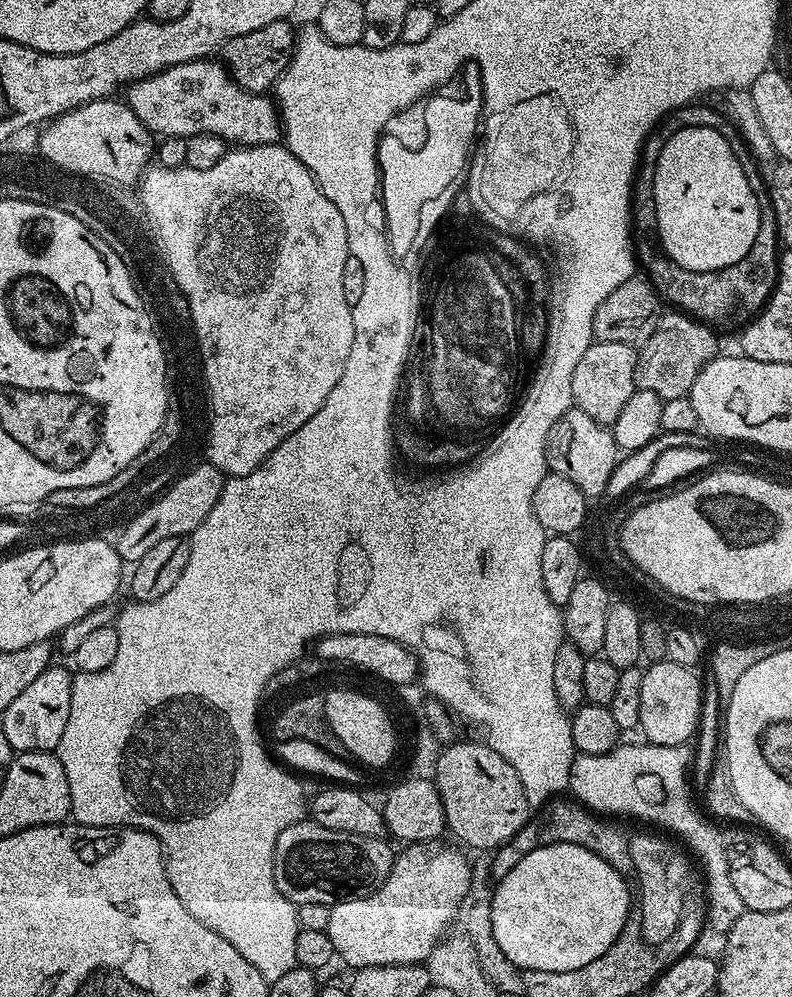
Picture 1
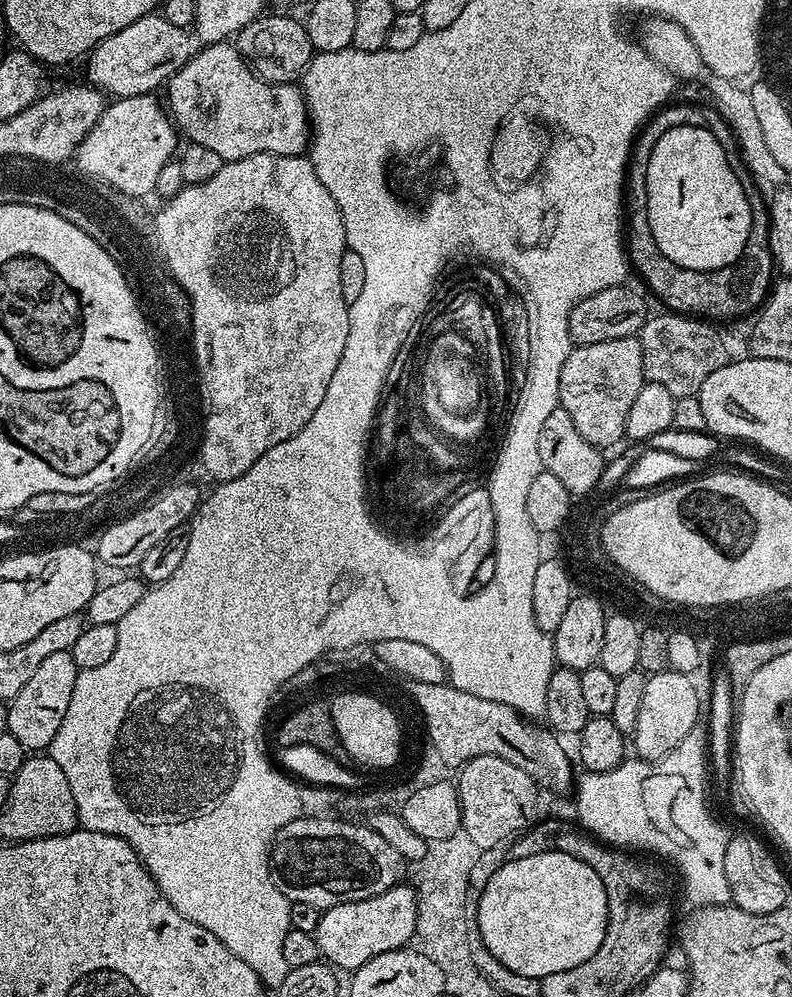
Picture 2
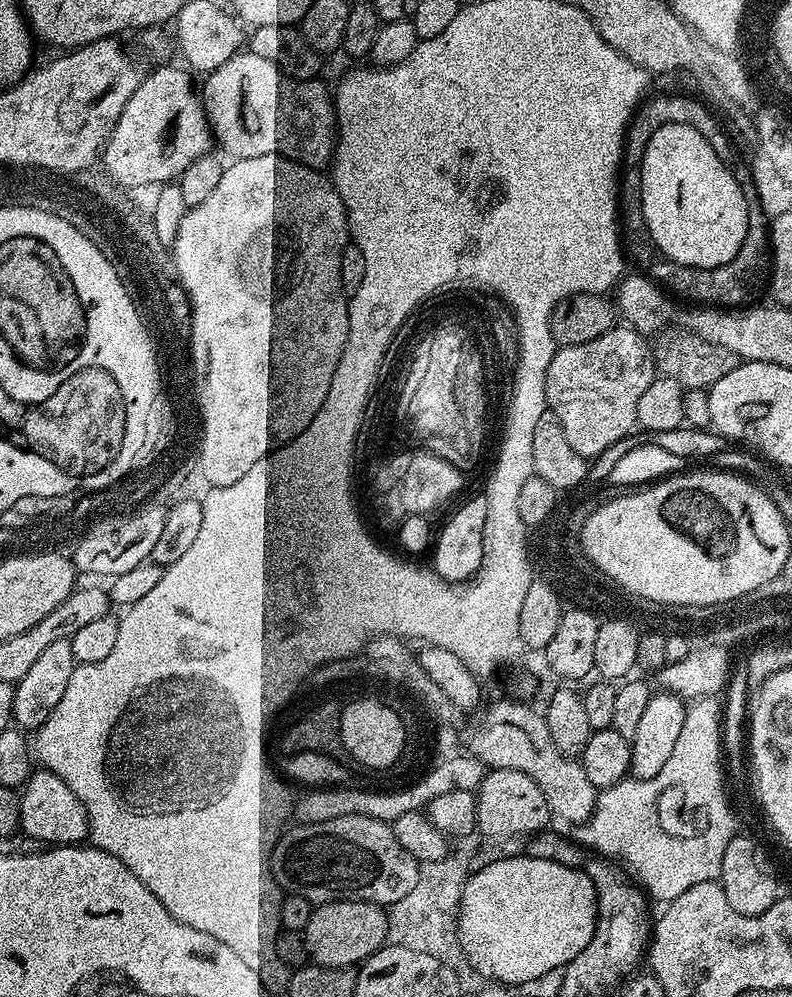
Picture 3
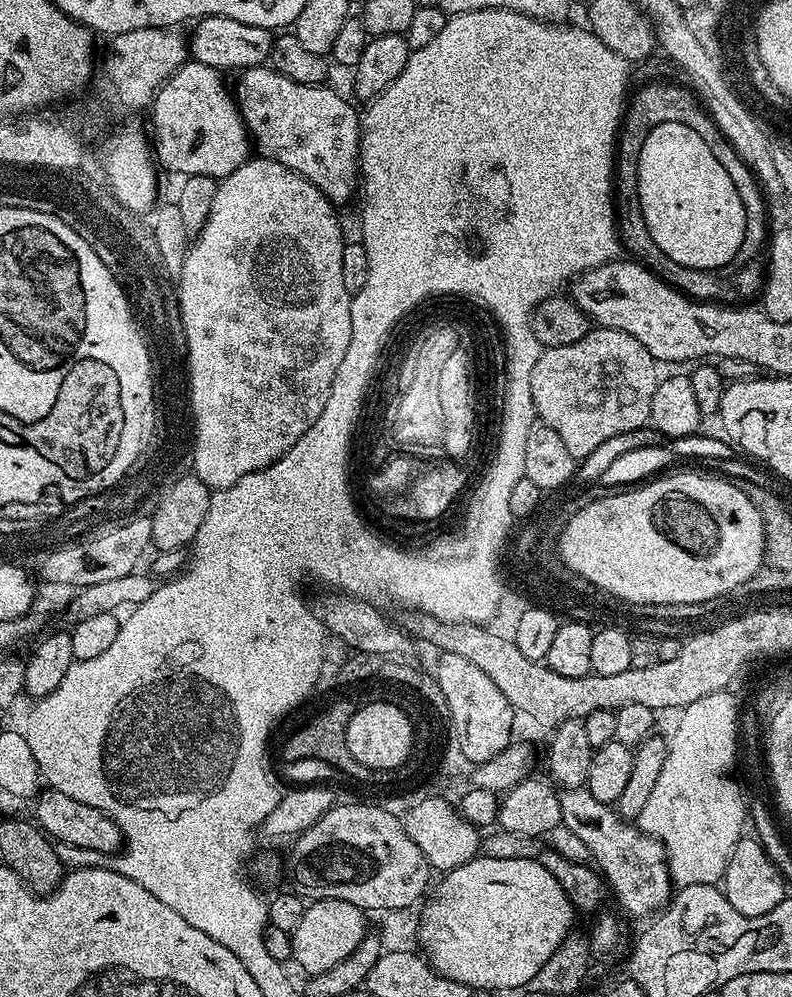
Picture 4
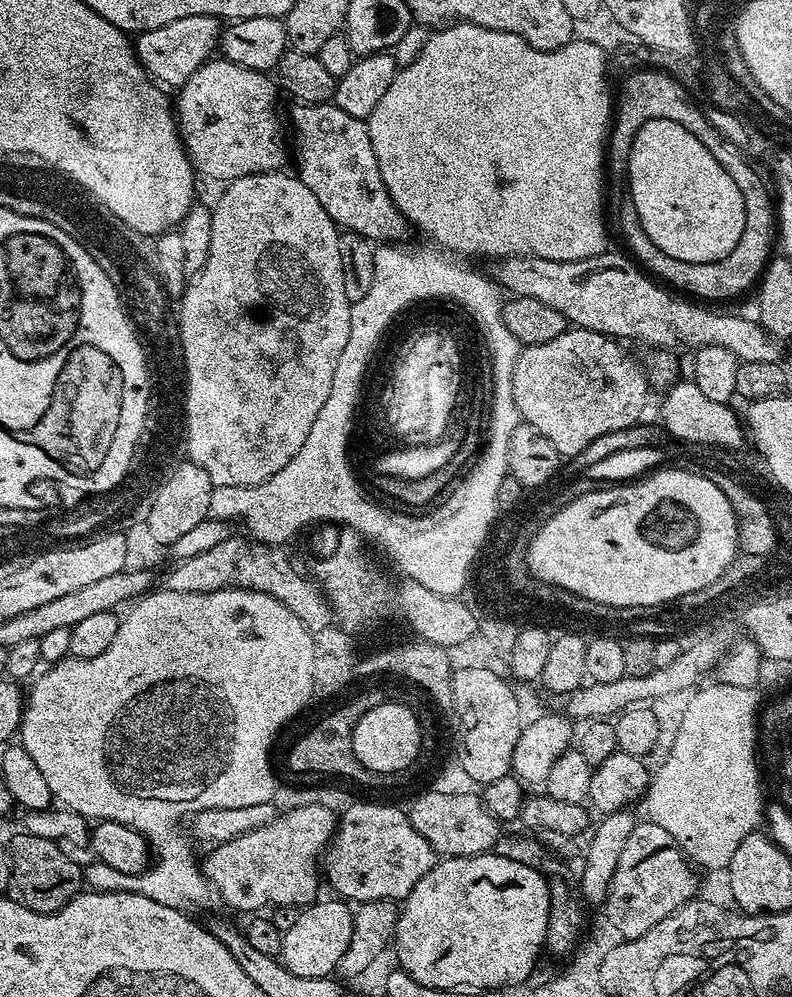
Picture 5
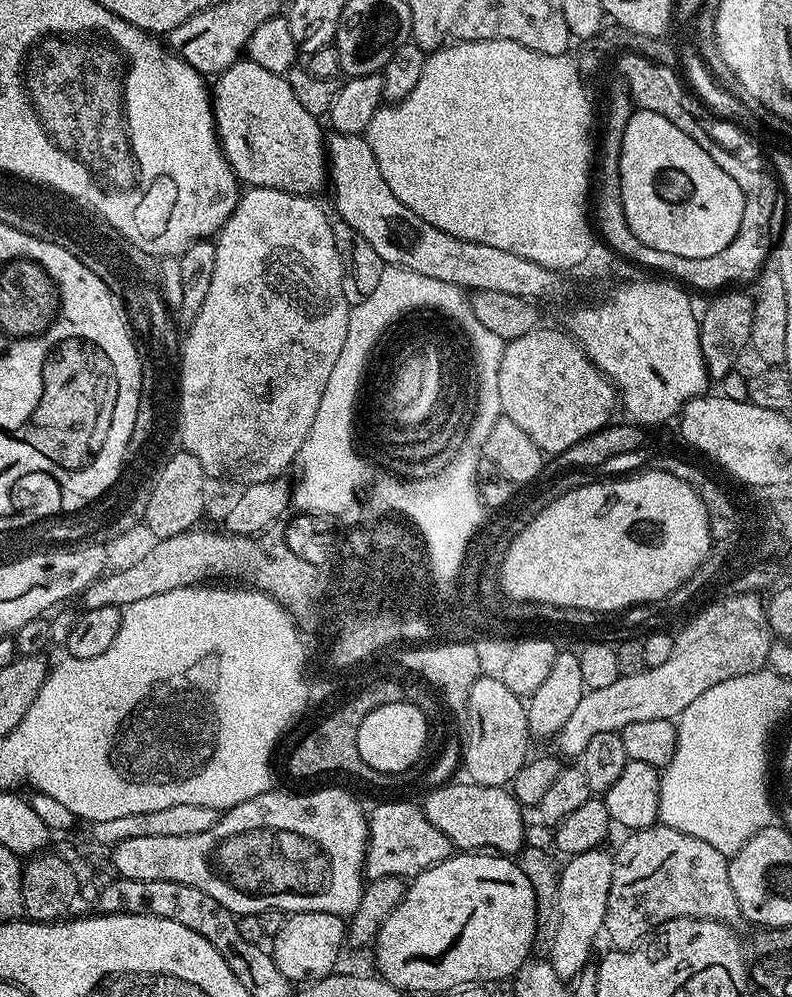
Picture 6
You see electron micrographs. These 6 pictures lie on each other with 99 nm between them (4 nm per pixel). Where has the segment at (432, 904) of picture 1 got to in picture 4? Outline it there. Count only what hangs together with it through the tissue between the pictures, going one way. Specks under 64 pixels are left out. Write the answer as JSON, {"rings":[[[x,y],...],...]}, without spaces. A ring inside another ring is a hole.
{"rings":[[[313,900],[307,905],[302,914],[302,922],[293,930],[292,960],[302,971],[308,972],[309,977],[330,970],[330,966],[338,966],[342,958],[354,954],[358,950],[358,942],[369,931],[364,921],[365,909],[341,900]]]}

